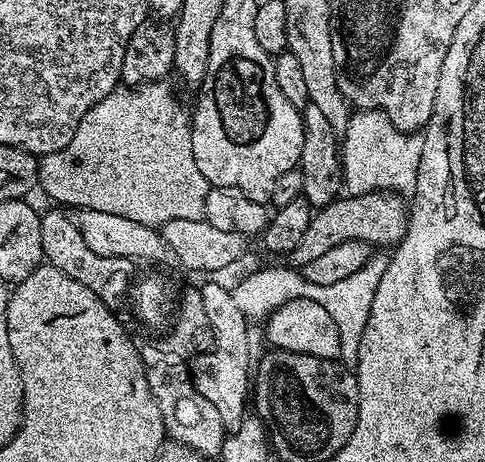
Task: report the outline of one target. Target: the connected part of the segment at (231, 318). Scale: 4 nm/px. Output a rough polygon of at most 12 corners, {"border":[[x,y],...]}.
{"border":[[205,282],[212,351],[208,400],[242,425],[254,367],[250,321],[231,291]]}

